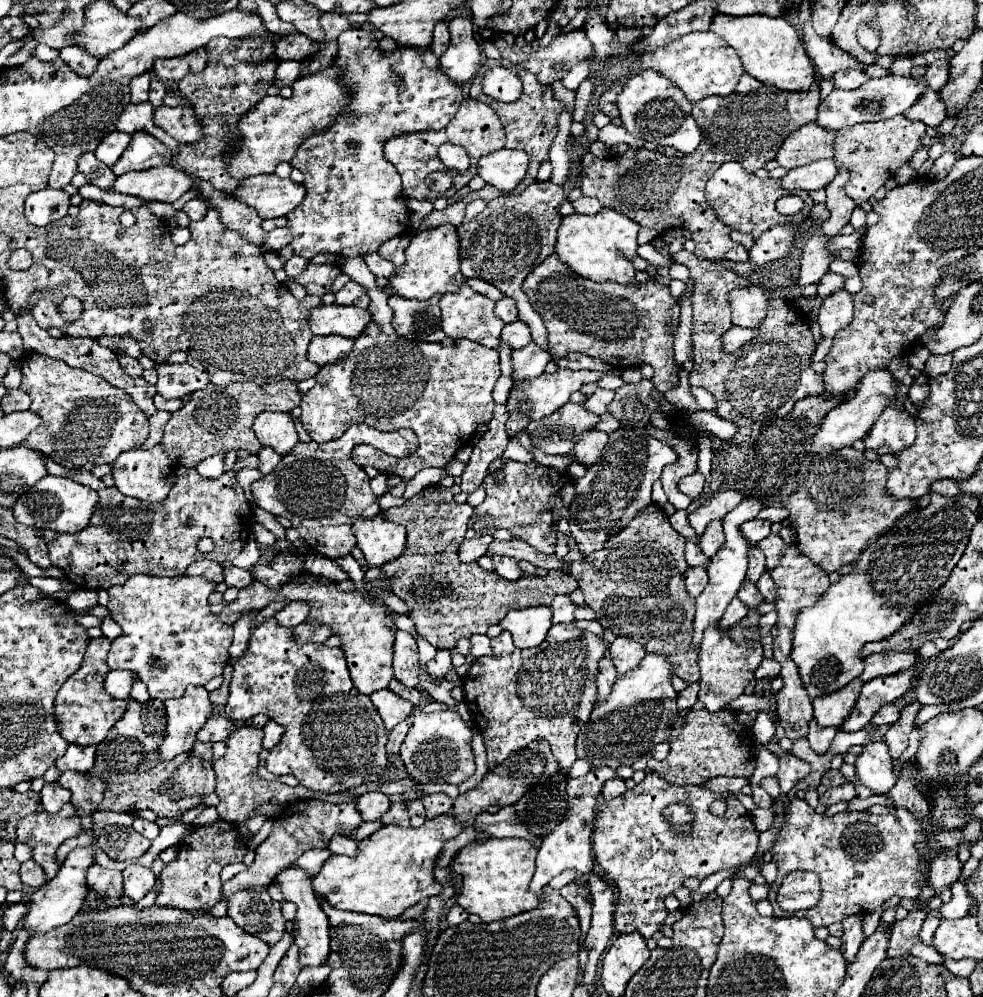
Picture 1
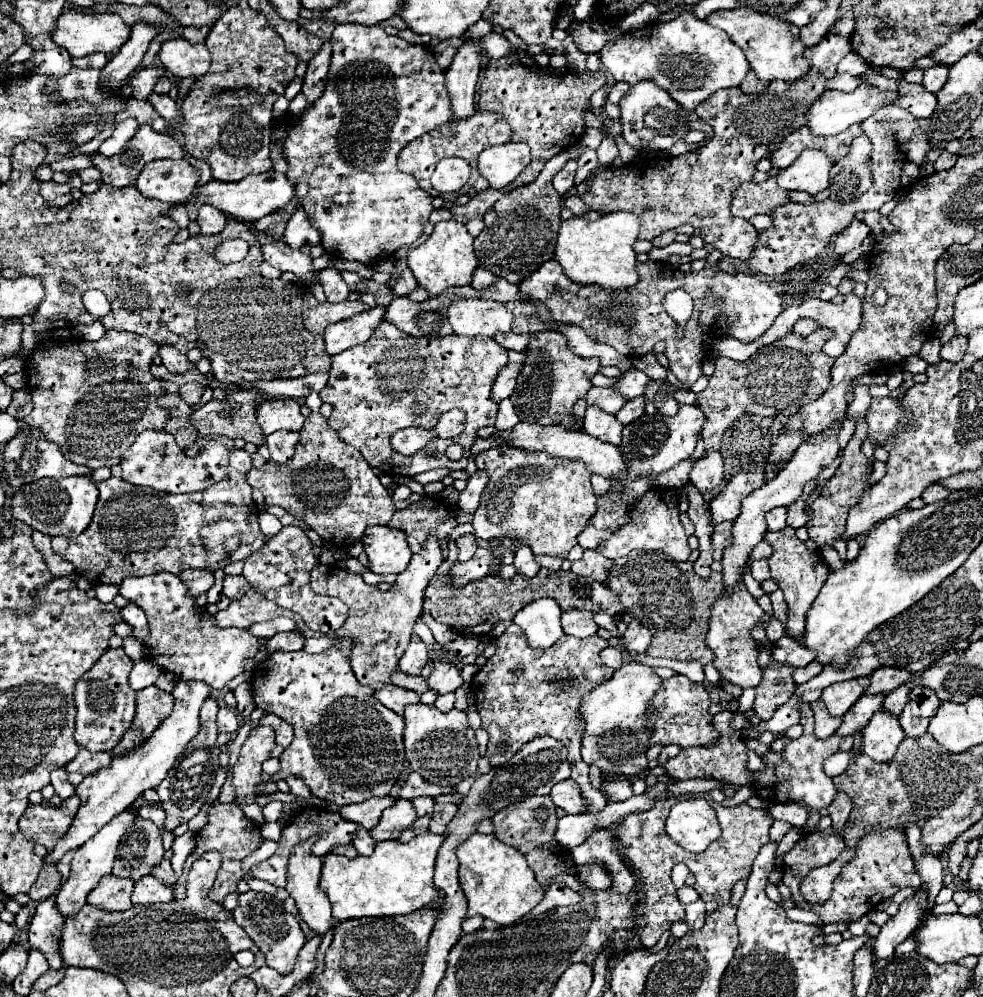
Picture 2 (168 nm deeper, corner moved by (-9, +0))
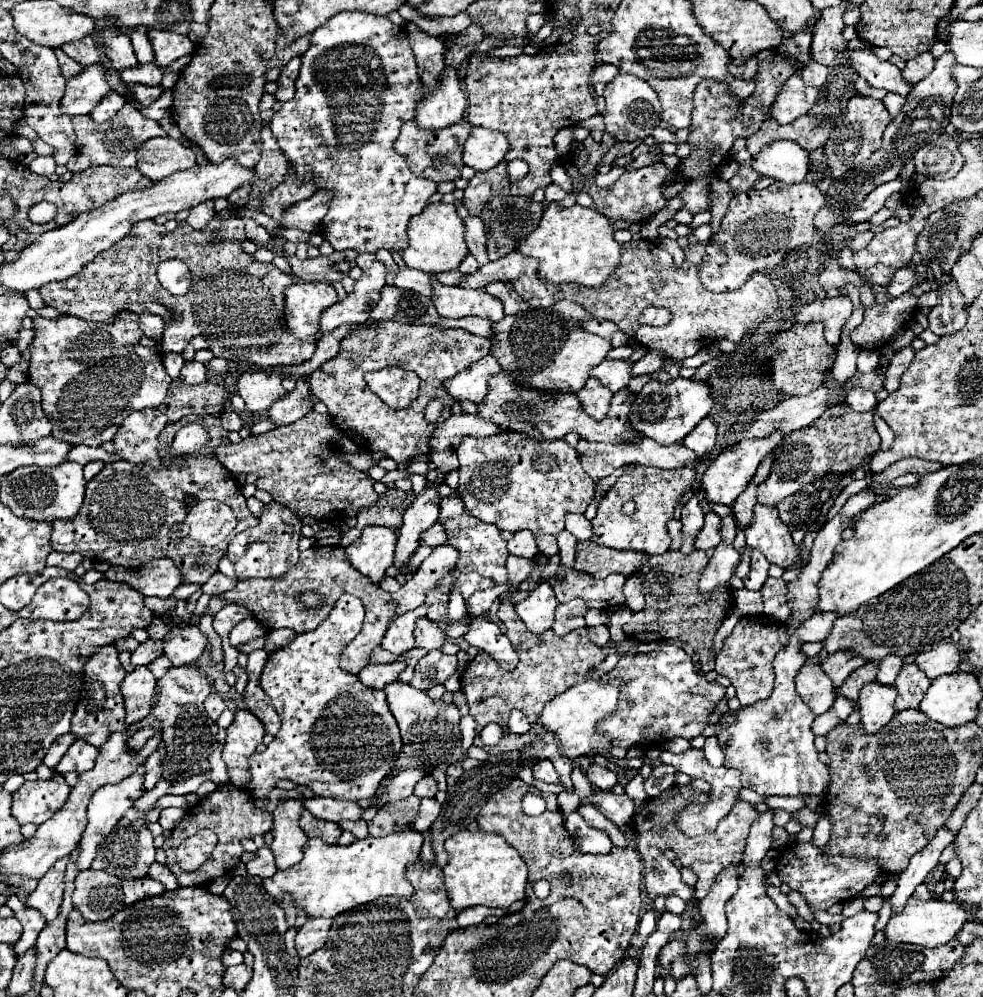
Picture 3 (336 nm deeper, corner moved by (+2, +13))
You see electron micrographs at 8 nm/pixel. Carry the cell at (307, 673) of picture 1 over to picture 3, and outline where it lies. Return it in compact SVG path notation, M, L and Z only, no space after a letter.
M341 595L327 619L315 631L297 635L293 643L271 655L261 673L261 687L271 697L271 703L281 717L281 731L263 753L253 753L249 757L253 773L249 789L253 797L265 797L275 789L279 779L289 779L301 787L309 787L321 797L359 801L363 797L375 797L379 783L395 767L403 743L397 721L387 707L385 693L381 689L365 687L357 675L345 673L339 667L339 655L361 631L363 615L363 605L355 595Z

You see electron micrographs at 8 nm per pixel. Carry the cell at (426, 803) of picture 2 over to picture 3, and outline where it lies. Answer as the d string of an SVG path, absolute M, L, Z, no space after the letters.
M427 775L425 779L421 779L417 785L415 785L415 795L417 797L435 797L435 793L437 793L439 789L437 789L437 781L431 777L431 775Z

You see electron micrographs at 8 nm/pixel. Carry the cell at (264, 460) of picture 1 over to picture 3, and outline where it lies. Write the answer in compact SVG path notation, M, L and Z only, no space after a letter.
M297 379L295 389L285 393L285 399L279 399L269 407L269 419L279 425L289 425L297 419L301 419L305 413L309 413L315 405L315 397L309 391L307 379Z

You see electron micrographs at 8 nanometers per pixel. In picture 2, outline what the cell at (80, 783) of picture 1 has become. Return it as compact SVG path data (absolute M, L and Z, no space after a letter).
M178 682L176 684L176 688L172 690L172 696L174 696L172 714L164 720L164 724L160 724L160 728L152 734L152 738L144 742L138 750L126 756L114 758L110 768L100 768L100 772L90 774L80 782L80 786L76 788L76 796L80 798L78 814L70 830L66 832L66 836L56 842L54 850L44 858L44 862L56 864L68 850L78 848L88 838L92 838L104 824L108 824L108 820L112 820L112 816L118 816L120 812L124 812L124 808L130 808L132 802L136 802L144 790L156 788L164 780L164 776L172 770L178 756L184 752L190 740L200 732L202 728L200 706L204 704L206 698L210 698L210 694L212 694L212 688L208 688L208 684L204 682Z

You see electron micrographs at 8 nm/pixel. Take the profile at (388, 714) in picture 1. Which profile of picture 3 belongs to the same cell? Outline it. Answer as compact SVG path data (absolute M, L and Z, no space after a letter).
M397 661L397 663L385 663L385 665L373 665L369 663L361 673L359 679L367 685L367 687L377 687L383 689L387 683L397 681L399 673L405 669L405 663Z

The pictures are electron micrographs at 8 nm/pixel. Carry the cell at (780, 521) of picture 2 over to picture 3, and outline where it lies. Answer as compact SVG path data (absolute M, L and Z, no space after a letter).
M839 403L827 409L817 423L797 429L781 439L775 447L775 459L769 477L757 487L757 501L765 505L777 505L781 499L799 491L803 485L823 479L827 475L845 475L861 465L869 455L879 449L881 437L873 423L873 413L857 413L847 403Z

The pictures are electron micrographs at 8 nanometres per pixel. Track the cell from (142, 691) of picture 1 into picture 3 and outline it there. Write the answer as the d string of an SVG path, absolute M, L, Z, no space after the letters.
M161 655L159 659L155 659L155 661L149 665L149 671L155 675L155 679L161 679L161 677L169 671L169 667L171 667L171 663L167 661L165 655Z

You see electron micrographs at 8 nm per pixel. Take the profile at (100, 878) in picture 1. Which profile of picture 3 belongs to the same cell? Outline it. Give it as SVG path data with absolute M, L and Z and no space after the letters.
M81 871L75 879L71 899L75 909L79 909L87 921L111 919L125 907L121 879L107 875L105 871Z

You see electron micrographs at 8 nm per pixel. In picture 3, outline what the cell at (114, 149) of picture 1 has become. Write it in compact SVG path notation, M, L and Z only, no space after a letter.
M109 91L109 95L105 95L105 99L101 99L101 103L91 111L91 117L95 123L103 123L103 121L111 119L125 103L127 103L125 97L121 97L115 91Z

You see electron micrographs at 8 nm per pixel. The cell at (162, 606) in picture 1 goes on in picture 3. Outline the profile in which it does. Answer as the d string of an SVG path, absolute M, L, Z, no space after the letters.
M243 619L241 623L237 623L229 635L229 641L233 647L239 647L251 639L257 639L257 637L263 637L265 635L265 629L261 627L261 623L257 623L255 619Z

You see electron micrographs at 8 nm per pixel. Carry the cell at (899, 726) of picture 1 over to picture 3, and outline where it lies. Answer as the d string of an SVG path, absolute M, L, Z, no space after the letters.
M907 663L901 667L895 687L899 691L895 709L917 709L925 691L929 689L929 679L923 675L923 671L915 663Z

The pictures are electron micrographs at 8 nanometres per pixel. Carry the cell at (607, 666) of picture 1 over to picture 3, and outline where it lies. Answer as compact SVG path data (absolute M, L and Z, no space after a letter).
M597 625L597 627L587 627L589 631L589 639L599 645L599 647L605 647L609 643L609 629L605 625Z

